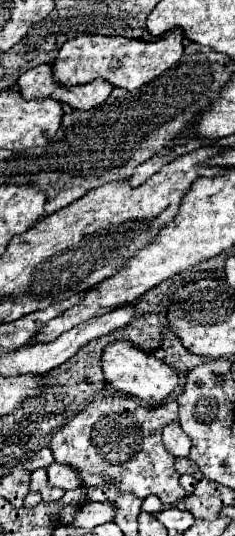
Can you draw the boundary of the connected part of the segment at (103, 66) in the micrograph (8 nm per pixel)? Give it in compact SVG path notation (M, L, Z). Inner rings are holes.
M171 31L157 41L139 41L127 37L103 37L103 35L83 35L69 39L55 57L53 77L63 85L83 85L95 79L105 79L115 87L135 91L141 85L153 81L163 71L173 67L183 55L183 33Z

